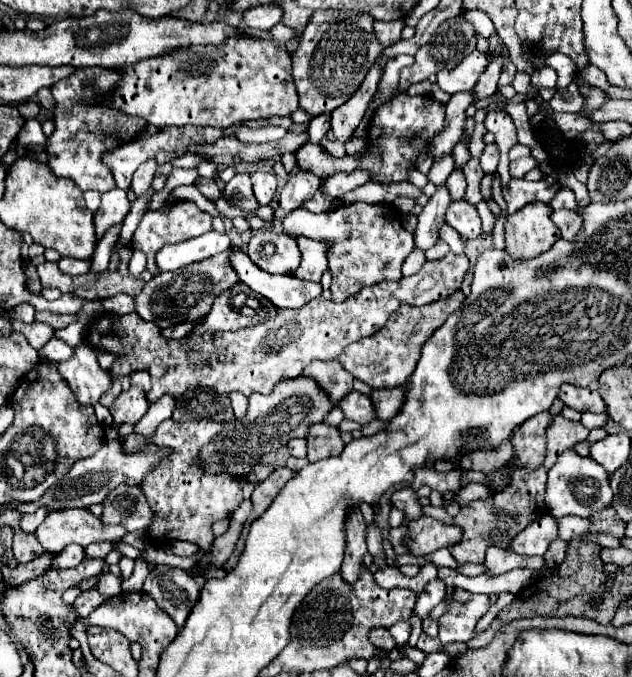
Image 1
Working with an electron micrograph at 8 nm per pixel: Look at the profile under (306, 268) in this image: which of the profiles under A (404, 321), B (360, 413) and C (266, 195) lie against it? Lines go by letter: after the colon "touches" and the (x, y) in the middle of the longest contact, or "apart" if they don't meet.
A: apart
B: apart
C: apart

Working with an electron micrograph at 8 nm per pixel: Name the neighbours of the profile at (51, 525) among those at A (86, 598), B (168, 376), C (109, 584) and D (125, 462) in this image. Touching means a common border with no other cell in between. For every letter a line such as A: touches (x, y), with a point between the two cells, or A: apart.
A: apart
B: apart
C: apart
D: touches (69, 508)

